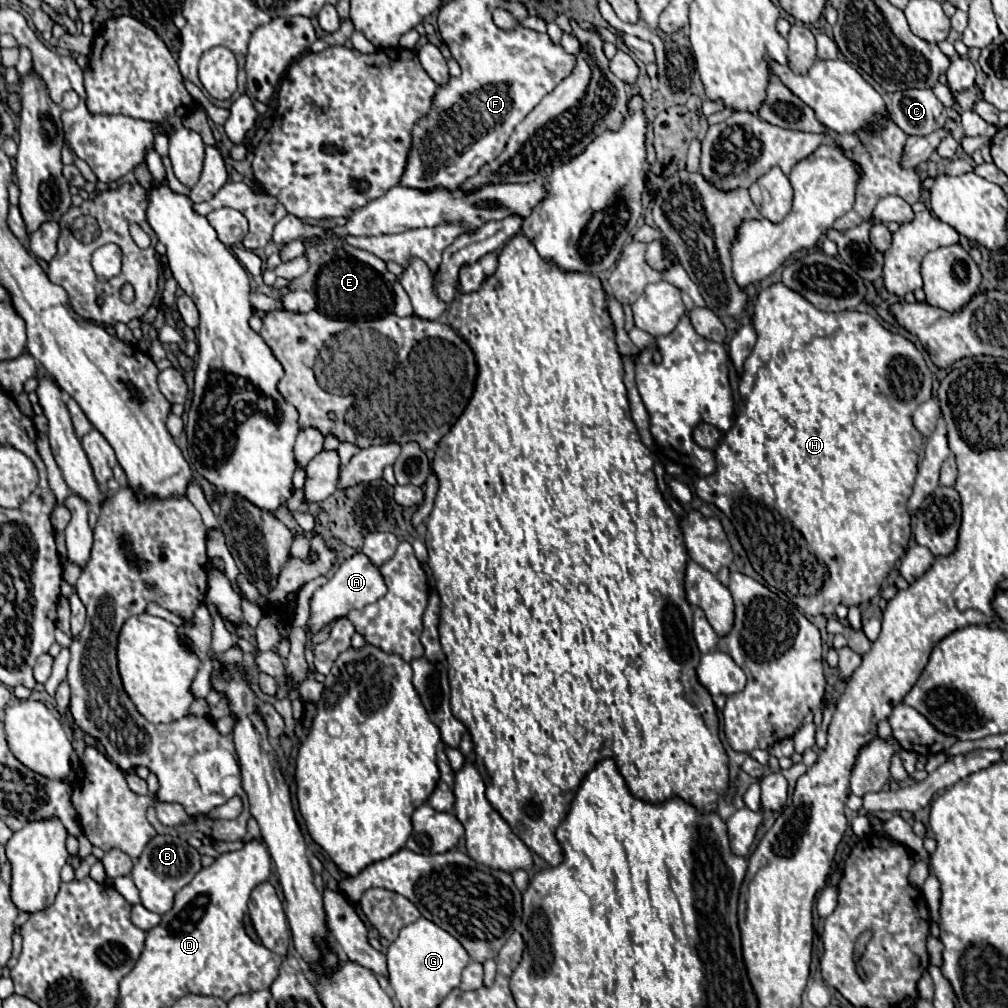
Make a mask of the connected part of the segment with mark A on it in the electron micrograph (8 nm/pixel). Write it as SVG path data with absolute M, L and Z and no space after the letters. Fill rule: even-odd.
M358 552L350 560L346 560L322 588L318 588L312 594L310 616L308 616L308 632L318 634L324 626L334 622L336 618L346 616L352 608L364 608L366 604L376 602L384 594L386 594L386 586L384 586L384 580L382 580L378 568L372 566L370 560L362 552Z

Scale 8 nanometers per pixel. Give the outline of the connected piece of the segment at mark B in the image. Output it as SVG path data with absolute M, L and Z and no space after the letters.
M154 836L142 856L134 862L134 868L132 868L132 880L136 884L136 888L140 890L140 900L142 904L156 912L156 914L166 914L170 908L172 908L172 902L174 902L174 894L186 886L194 876L196 872L200 870L200 854L196 848L192 848L184 838L180 836Z

